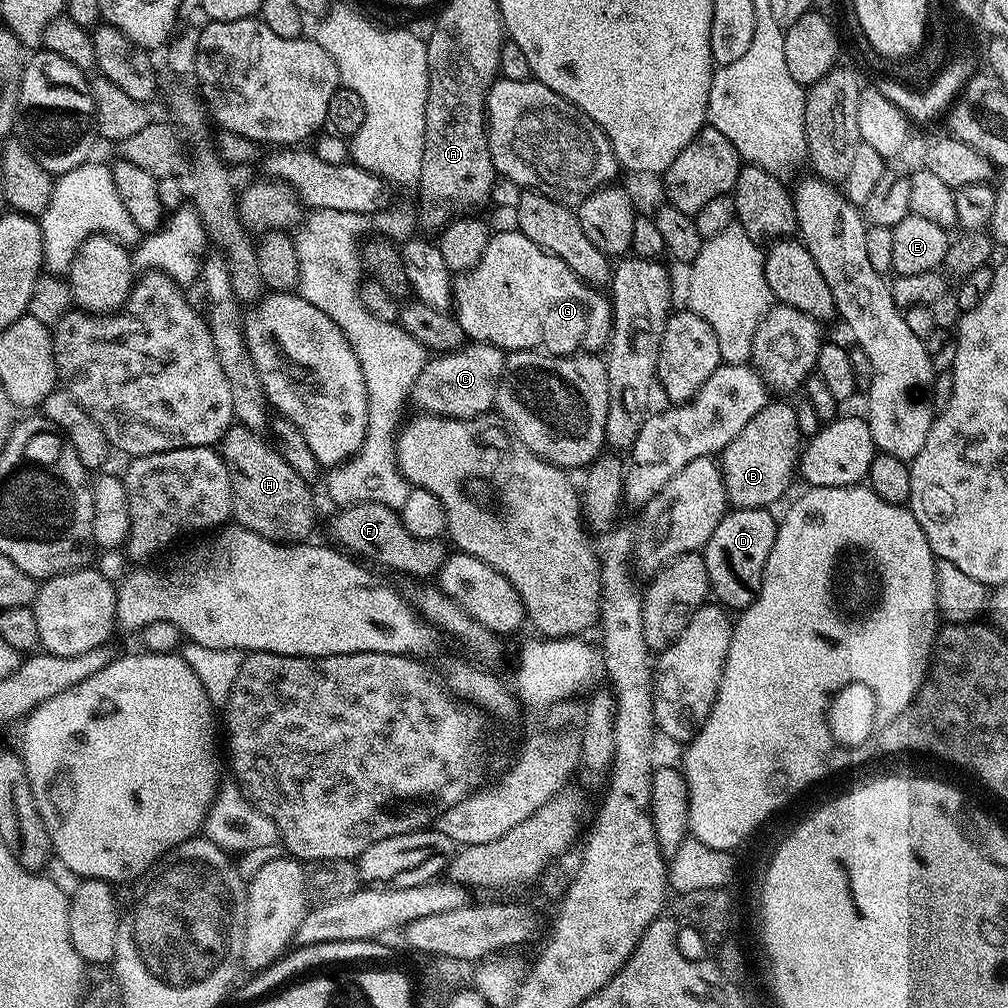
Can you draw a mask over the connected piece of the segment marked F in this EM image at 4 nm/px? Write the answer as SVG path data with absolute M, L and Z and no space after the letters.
M362 502L341 507L337 512L340 513L332 524L332 536L337 540L335 543L345 553L361 561L368 562L371 556L376 556L377 562L382 567L393 568L396 572L405 572L408 576L420 576L416 578L435 577L444 565L445 541L414 538L410 530L406 530L406 526L400 520L400 513L395 508L378 502Z

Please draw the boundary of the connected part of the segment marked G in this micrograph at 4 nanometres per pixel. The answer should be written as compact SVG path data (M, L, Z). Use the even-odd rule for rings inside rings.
M519 230L492 235L486 254L482 254L482 262L455 277L452 303L456 321L469 341L493 344L508 354L533 350L543 350L553 356L570 356L579 352L596 354L607 345L612 334L611 299L601 289L580 280L562 258L542 250Z

